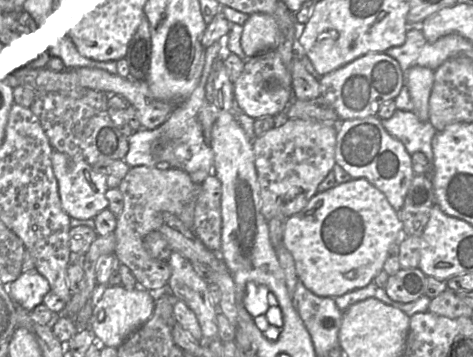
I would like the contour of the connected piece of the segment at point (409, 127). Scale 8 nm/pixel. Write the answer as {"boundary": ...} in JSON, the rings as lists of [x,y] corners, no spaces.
{"boundary":[[[398,110],[391,118],[381,120],[384,129],[399,140],[412,156],[415,152],[423,153],[429,162],[428,176],[432,174],[433,151],[432,139],[437,133],[432,124],[418,119],[413,111]]]}

